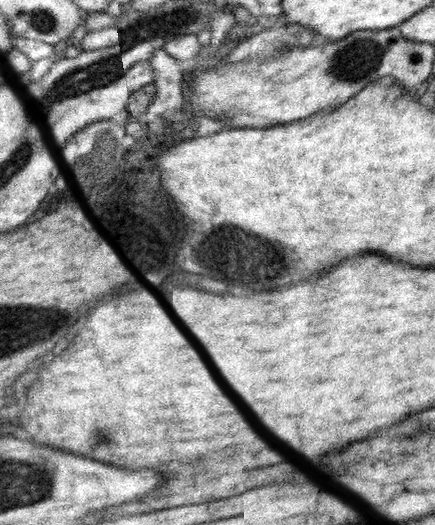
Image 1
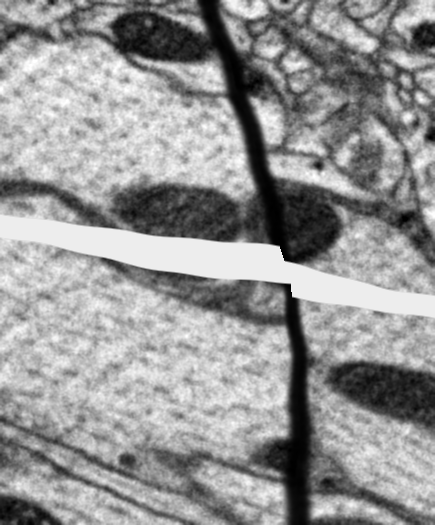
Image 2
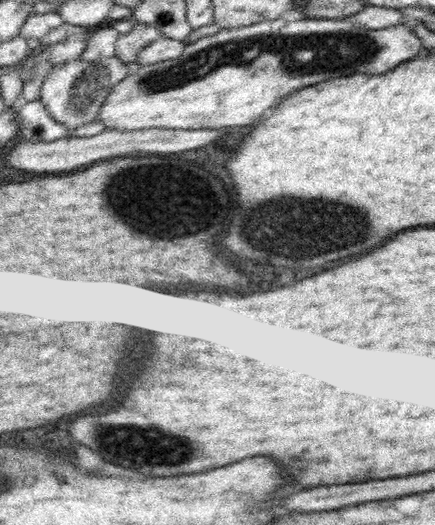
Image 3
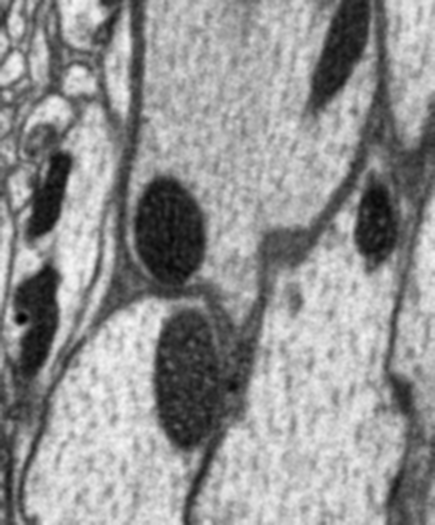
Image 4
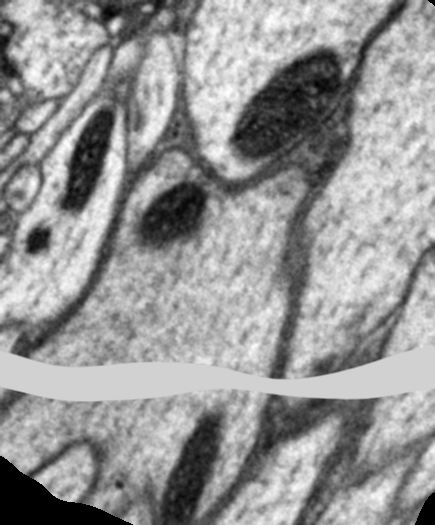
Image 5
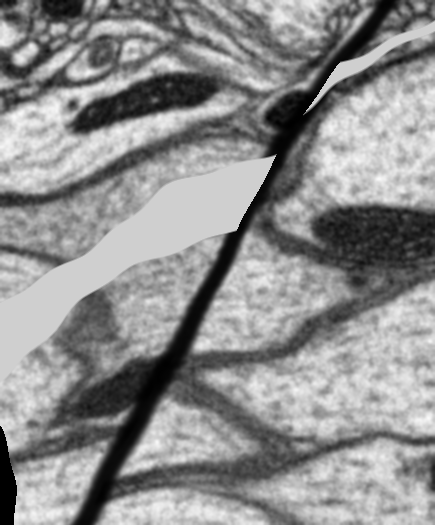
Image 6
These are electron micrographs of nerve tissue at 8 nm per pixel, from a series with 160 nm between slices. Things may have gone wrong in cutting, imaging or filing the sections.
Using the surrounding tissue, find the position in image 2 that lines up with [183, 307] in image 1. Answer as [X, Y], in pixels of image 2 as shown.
[235, 327]

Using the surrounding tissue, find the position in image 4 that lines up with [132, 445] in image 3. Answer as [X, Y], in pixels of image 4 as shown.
[383, 181]

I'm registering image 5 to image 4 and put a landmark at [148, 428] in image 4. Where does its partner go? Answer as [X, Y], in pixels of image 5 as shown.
[277, 72]

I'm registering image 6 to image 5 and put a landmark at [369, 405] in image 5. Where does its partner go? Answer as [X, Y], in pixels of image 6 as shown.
[207, 458]

